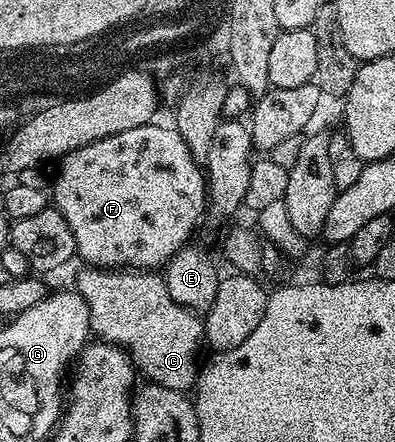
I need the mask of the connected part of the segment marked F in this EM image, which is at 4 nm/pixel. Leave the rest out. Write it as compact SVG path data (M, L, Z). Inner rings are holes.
M151 121L140 125L136 129L124 129L124 133L109 135L103 139L92 141L88 145L78 147L62 156L57 164L58 176L54 179L54 191L52 187L52 203L58 208L59 213L68 221L68 229L72 229L74 238L74 249L77 258L83 259L83 264L103 269L141 269L143 271L154 271L165 268L166 262L173 257L181 247L187 246L198 227L198 218L205 216L208 211L208 188L206 186L206 173L203 164L197 163L185 144L184 137L174 126L161 127L158 121Z

